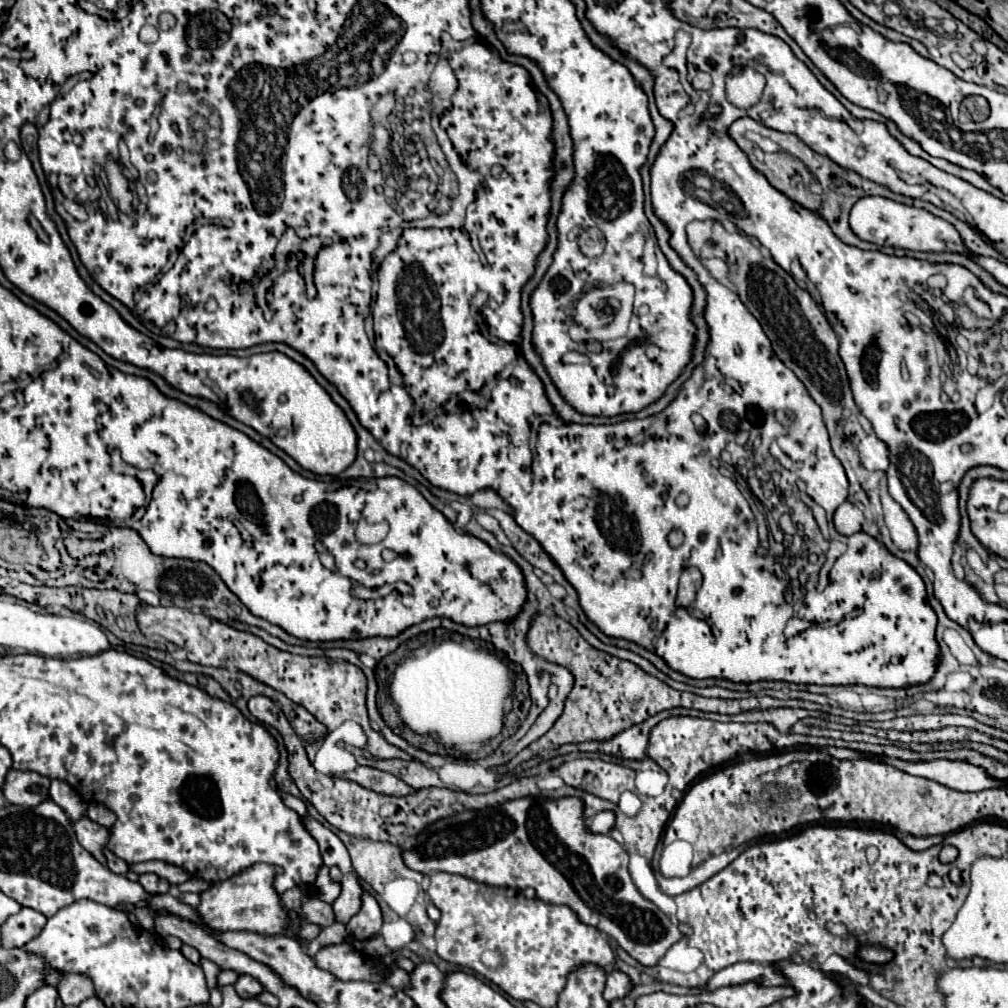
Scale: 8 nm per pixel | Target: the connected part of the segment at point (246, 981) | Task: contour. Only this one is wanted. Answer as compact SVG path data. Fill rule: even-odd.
M241 974L235 982L235 992L241 996L241 998L253 998L257 996L259 992L263 992L263 986L259 986L259 982L255 982L255 978L247 976L247 974Z

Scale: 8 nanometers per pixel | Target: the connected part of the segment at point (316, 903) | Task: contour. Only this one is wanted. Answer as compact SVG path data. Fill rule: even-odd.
M312 897L304 904L299 916L304 916L308 922L320 925L320 927L329 926L335 922L332 906L319 900L317 897Z

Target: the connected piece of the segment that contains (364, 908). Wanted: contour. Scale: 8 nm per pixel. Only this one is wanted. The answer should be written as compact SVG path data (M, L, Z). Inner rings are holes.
M363 892L361 910L346 924L347 934L360 940L368 939L376 936L382 925L383 916L377 900L369 892Z

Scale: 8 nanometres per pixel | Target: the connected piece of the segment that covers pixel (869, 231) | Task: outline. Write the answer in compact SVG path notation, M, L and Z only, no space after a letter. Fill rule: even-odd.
M869 196L855 202L849 216L849 226L855 236L877 246L893 246L903 250L921 250L921 252L959 252L967 254L967 248L959 232L945 220L933 216L931 212L915 206L905 206L881 196Z

